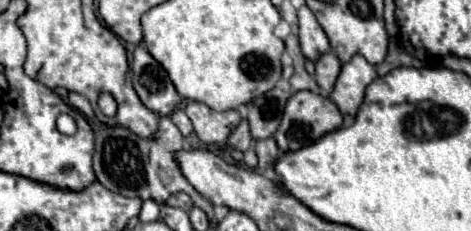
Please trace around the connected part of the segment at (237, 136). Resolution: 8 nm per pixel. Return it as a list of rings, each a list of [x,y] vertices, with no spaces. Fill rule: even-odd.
[[[246,118],[238,124],[238,128],[230,134],[228,138],[228,144],[240,152],[246,152],[248,148],[252,148],[252,136],[250,136],[250,126],[246,124]]]

